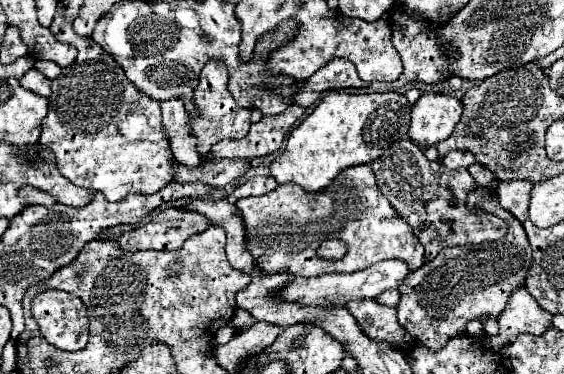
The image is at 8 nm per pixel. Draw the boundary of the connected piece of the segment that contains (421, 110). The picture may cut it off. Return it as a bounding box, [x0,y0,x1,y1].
[409,92,463,148]

